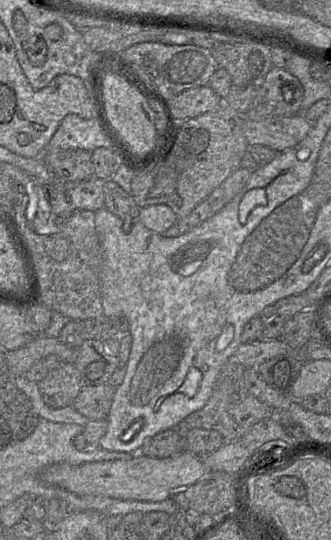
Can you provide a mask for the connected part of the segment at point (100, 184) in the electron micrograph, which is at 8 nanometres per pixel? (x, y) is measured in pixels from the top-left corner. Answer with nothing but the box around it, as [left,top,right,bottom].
[66,178,105,211]

